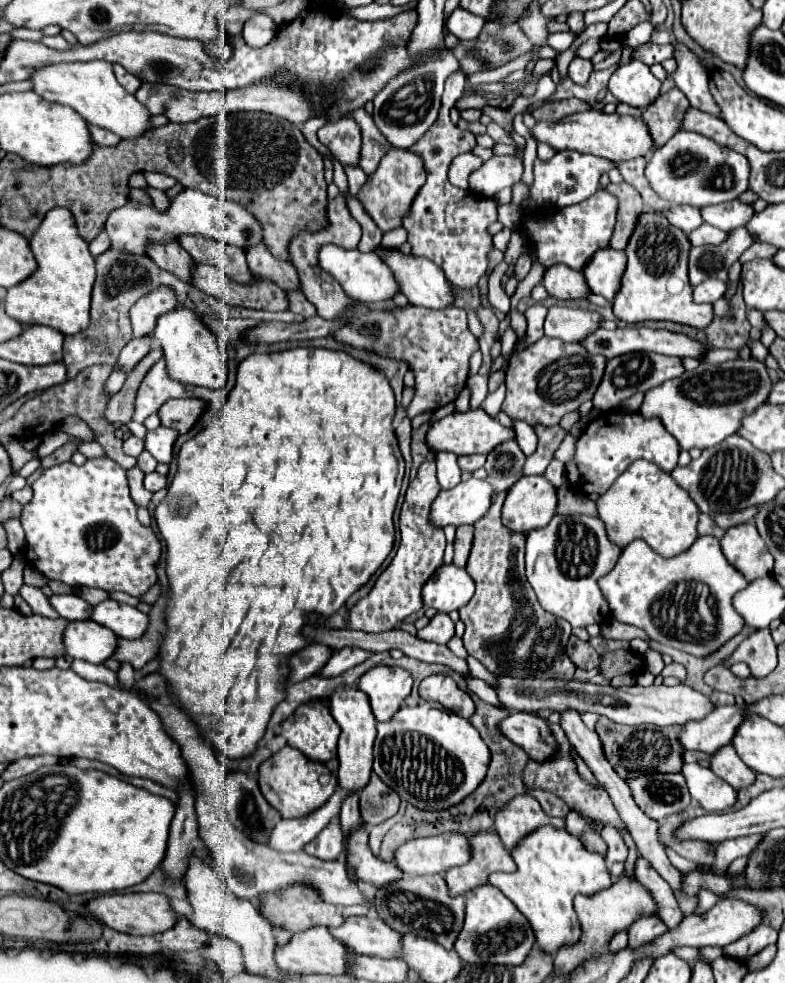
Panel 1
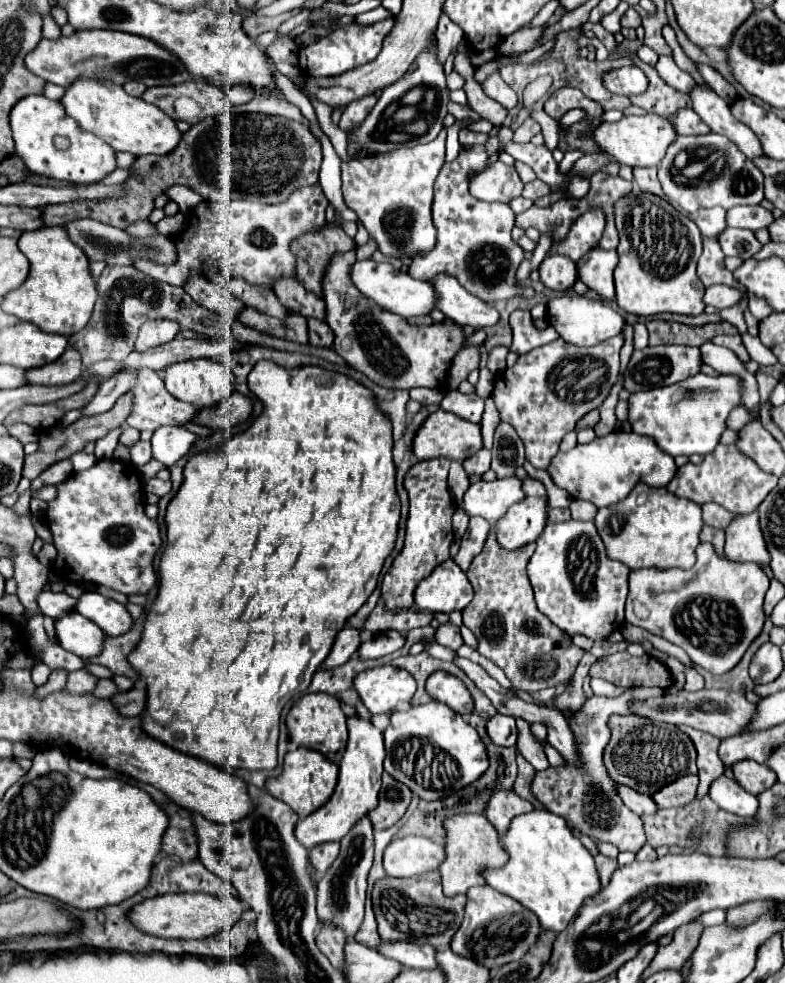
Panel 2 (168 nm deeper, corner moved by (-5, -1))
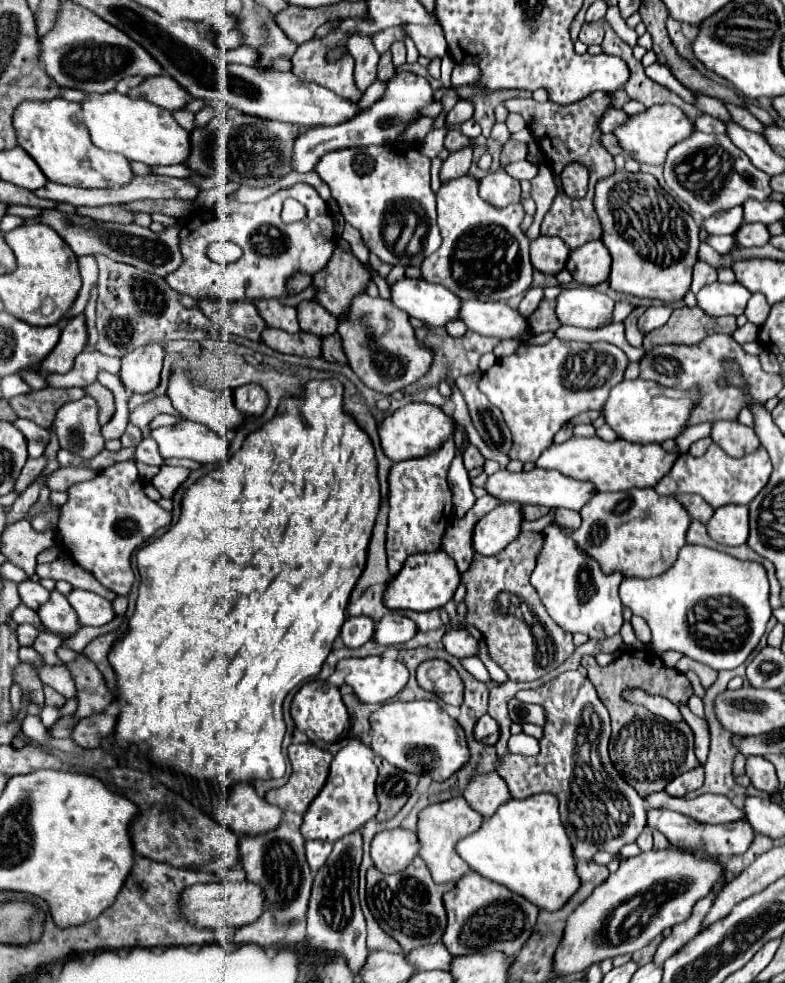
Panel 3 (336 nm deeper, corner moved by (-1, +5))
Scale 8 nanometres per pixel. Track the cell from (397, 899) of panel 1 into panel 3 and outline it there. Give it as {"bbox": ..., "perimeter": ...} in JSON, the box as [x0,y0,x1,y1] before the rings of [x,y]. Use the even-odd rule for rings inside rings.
{"bbox":[367,856,453,954],"perimeter":[[[419,856],[403,872],[397,874],[383,874],[375,866],[367,870],[367,906],[383,932],[393,936],[407,954],[419,946],[435,944],[441,940],[447,924],[443,892],[451,888],[453,882],[435,884],[427,864]]]}

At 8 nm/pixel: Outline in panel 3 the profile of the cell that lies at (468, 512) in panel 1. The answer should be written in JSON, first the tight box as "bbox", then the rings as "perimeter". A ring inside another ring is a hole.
{"bbox":[485,468,597,512],"perimeter":[[[533,468],[531,472],[499,470],[487,478],[485,488],[491,496],[497,496],[505,502],[537,504],[537,506],[547,506],[547,508],[567,508],[573,512],[581,512],[581,508],[597,494],[593,482],[589,480],[575,480],[571,476],[561,474],[559,470],[541,470],[541,468]]]}

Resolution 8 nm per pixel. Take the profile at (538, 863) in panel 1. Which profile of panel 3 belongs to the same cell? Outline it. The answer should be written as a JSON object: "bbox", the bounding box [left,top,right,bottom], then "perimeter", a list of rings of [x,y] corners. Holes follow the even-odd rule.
{"bbox":[457,792,579,910],"perimeter":[[[549,792],[533,794],[525,800],[507,800],[481,828],[457,842],[457,854],[481,876],[507,886],[525,896],[539,908],[557,910],[577,892],[579,880],[575,872],[573,850],[559,820],[559,800]]]}

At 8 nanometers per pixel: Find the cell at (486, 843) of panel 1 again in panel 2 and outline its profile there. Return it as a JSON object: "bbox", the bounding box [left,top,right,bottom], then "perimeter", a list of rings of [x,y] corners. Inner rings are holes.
{"bbox":[439,814,509,896],"perimeter":[[[457,814],[445,820],[447,830],[447,860],[441,864],[439,872],[443,876],[443,892],[445,896],[457,896],[467,892],[473,886],[485,884],[481,872],[489,868],[503,868],[509,862],[509,854],[505,852],[497,830],[493,824],[481,814]]]}

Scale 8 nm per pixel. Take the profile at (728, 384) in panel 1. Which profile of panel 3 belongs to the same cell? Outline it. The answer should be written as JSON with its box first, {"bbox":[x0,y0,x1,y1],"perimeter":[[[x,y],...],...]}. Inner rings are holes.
{"bbox":[601,378,697,444],"perimeter":[[[641,378],[623,380],[609,392],[609,398],[601,408],[601,414],[619,438],[629,442],[641,442],[641,444],[651,444],[651,442],[659,444],[663,440],[677,438],[685,430],[695,398],[697,398],[697,392],[661,388],[659,384],[653,384]]]}

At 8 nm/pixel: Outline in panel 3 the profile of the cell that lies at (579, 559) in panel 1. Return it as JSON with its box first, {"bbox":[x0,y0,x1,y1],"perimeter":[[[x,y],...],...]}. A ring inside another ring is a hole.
{"bbox":[531,524,623,640],"perimeter":[[[559,524],[545,526],[545,544],[541,556],[537,558],[537,568],[531,574],[531,584],[539,592],[549,616],[567,632],[587,634],[589,638],[605,640],[621,630],[623,624],[623,604],[619,600],[621,574],[605,576],[595,560],[589,560],[585,552],[573,548],[573,542],[567,538],[569,528]]]}

